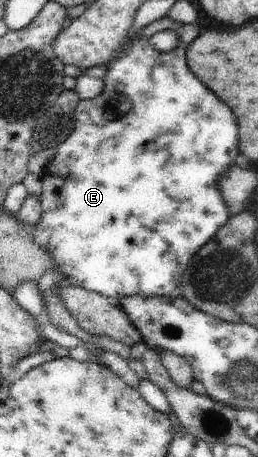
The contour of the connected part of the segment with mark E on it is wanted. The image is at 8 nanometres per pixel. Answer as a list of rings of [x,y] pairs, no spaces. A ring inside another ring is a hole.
[[[167,16],[153,23],[151,27],[143,29],[143,35],[135,37],[135,41],[127,41],[126,45],[117,54],[117,57],[110,63],[111,69],[104,77],[105,91],[95,99],[82,100],[77,109],[77,125],[74,135],[63,145],[58,147],[59,153],[55,161],[43,172],[43,194],[41,195],[42,209],[44,211],[41,221],[36,226],[36,235],[39,245],[47,247],[49,253],[56,261],[56,273],[61,277],[73,277],[80,285],[92,292],[101,293],[109,297],[129,297],[129,295],[145,295],[145,297],[171,297],[173,291],[182,285],[183,276],[187,273],[187,265],[191,257],[203,247],[215,233],[227,224],[229,219],[229,207],[225,205],[221,197],[219,177],[223,177],[235,157],[239,155],[239,125],[234,110],[230,108],[218,96],[213,93],[190,69],[187,61],[189,47],[201,35],[199,25],[179,23]],[[163,31],[179,31],[181,33],[181,45],[175,51],[159,51],[153,45],[152,39]],[[125,96],[128,100],[123,103],[119,97]]]

